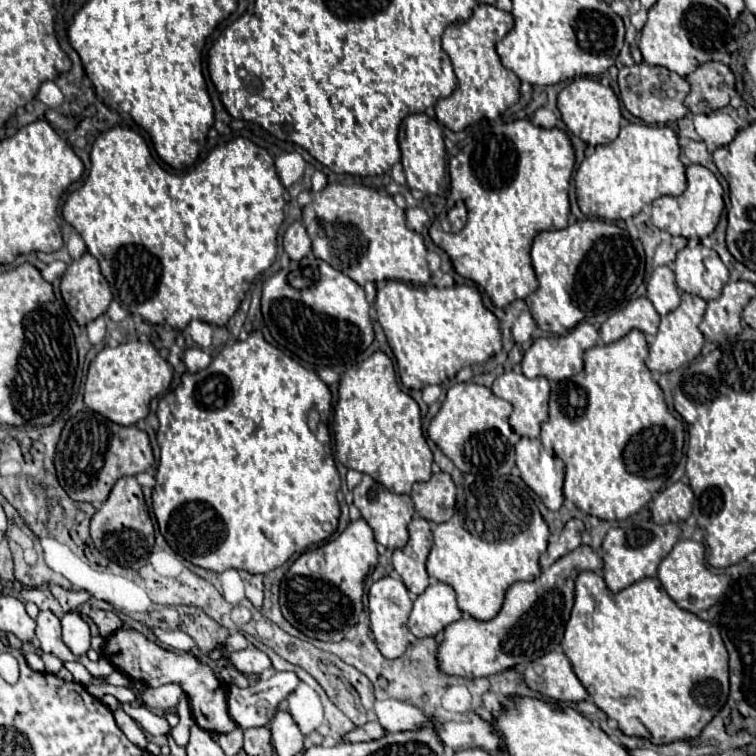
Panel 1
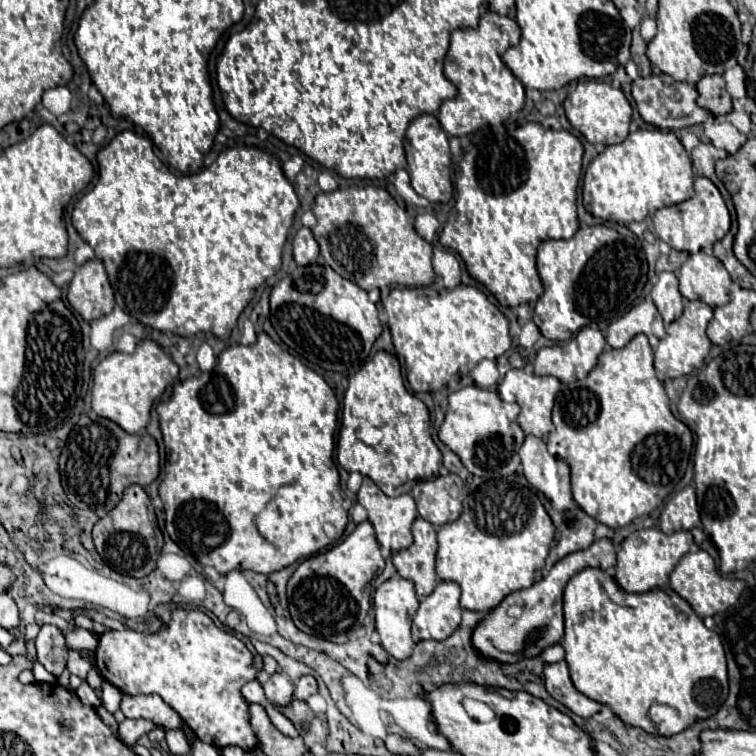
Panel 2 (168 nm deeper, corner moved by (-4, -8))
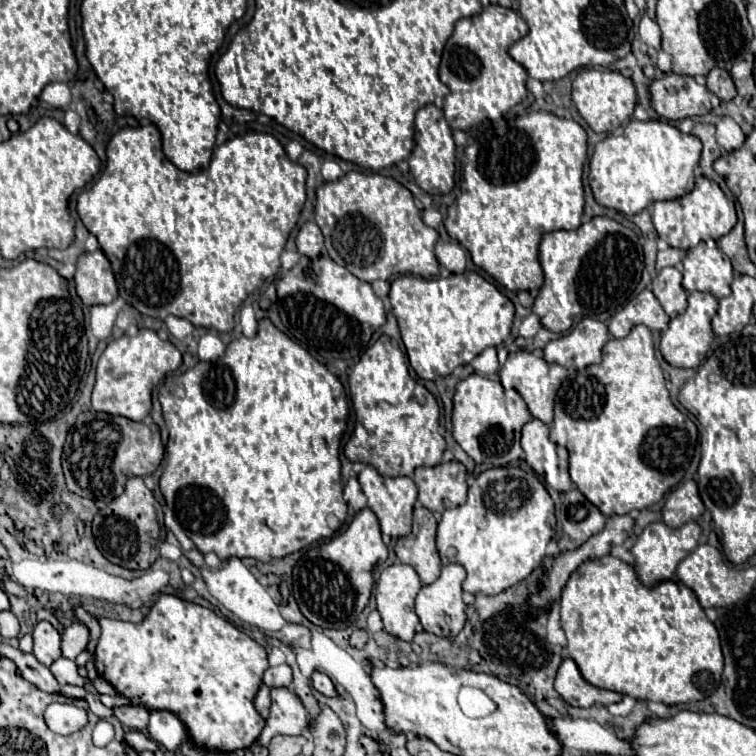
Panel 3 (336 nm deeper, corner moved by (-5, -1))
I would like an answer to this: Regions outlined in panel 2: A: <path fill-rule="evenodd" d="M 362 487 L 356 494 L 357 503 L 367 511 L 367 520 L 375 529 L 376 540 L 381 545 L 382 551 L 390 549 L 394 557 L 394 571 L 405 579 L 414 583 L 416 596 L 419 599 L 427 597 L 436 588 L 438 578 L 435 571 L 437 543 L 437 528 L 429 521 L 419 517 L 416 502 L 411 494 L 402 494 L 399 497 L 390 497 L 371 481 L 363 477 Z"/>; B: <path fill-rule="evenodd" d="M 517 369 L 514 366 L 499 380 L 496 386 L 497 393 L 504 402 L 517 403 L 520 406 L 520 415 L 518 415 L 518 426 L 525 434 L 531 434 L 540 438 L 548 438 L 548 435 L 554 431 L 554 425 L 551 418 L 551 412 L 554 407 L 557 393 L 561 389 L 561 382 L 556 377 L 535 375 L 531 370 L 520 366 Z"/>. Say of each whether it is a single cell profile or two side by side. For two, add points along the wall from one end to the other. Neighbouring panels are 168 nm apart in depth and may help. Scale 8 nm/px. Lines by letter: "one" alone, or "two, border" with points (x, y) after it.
A: two, border (417, 515), (410, 527), (411, 543), (405, 548), (391, 553)
B: one

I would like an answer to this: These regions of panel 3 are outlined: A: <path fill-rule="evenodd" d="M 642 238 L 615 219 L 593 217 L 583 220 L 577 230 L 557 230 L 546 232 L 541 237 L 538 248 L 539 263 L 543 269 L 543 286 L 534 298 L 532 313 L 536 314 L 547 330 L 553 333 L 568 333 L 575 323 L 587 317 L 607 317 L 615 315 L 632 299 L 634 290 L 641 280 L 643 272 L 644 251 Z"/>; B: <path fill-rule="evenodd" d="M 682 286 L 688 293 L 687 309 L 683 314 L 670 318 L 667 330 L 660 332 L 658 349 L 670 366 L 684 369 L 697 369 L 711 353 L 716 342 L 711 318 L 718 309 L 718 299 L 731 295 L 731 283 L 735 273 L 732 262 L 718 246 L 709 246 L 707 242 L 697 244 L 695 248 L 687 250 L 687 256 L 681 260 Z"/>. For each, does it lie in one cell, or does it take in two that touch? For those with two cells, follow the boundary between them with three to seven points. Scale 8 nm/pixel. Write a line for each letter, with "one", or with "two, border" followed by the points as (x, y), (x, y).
A: one
B: two, border (688, 293), (697, 289), (699, 291), (706, 291), (717, 299)

